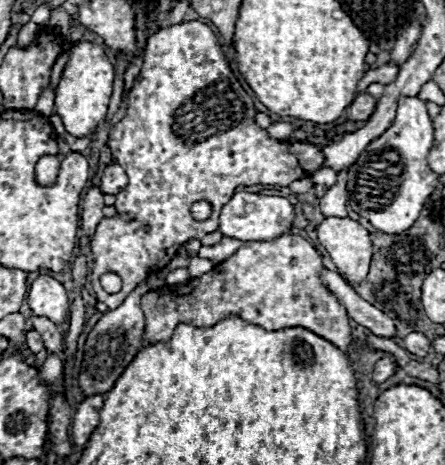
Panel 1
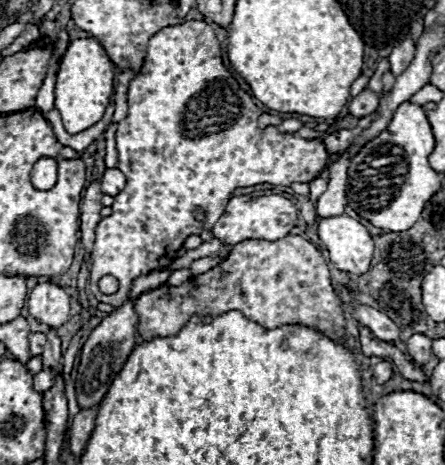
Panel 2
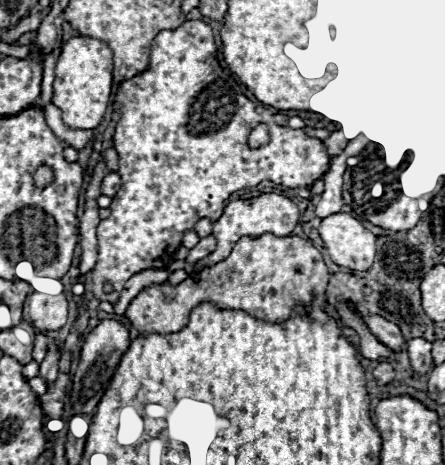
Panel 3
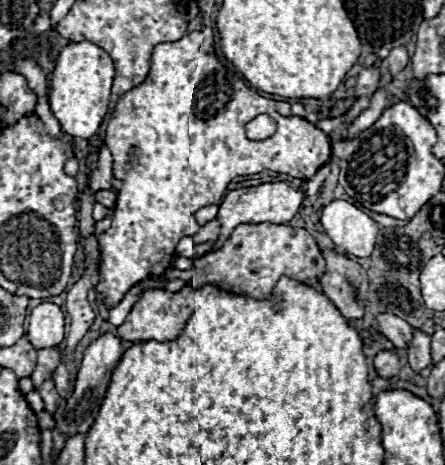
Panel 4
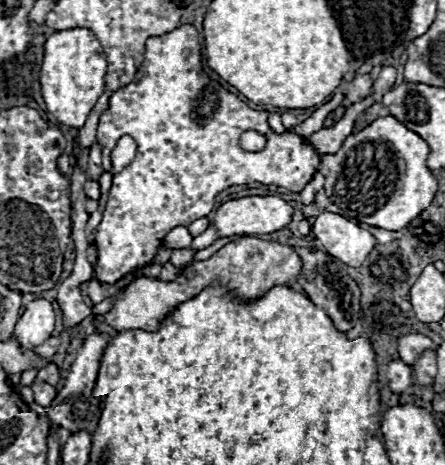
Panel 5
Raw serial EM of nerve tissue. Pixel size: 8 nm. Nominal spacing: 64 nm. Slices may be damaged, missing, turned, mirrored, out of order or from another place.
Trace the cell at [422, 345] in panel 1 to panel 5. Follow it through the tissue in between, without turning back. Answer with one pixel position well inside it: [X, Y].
[425, 370]

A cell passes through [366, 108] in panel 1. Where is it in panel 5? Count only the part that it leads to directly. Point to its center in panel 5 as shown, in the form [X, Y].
[360, 88]

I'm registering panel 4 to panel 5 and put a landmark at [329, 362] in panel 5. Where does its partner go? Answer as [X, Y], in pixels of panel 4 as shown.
[322, 353]

